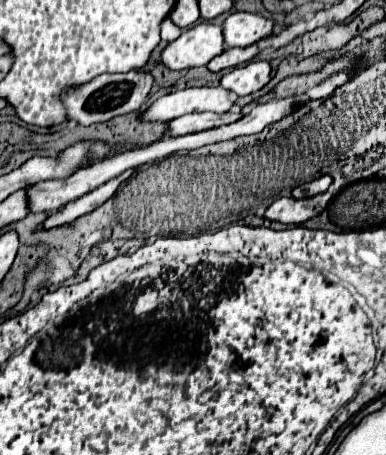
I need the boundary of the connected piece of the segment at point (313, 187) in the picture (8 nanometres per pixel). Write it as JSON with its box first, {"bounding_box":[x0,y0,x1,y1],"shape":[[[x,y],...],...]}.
{"bounding_box":[292,176,332,200],"shape":[[[320,176],[318,180],[312,180],[312,182],[308,182],[308,184],[302,184],[302,186],[294,188],[294,190],[292,190],[292,196],[294,196],[296,200],[308,198],[308,196],[316,196],[316,194],[326,192],[330,184],[332,184],[332,178],[330,178],[330,176]]]}

